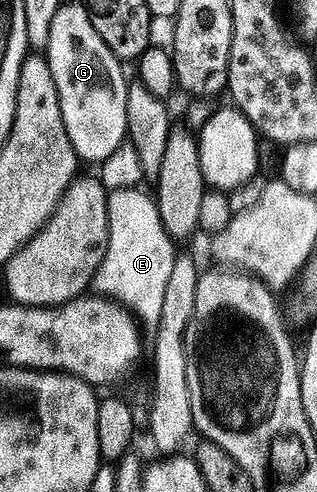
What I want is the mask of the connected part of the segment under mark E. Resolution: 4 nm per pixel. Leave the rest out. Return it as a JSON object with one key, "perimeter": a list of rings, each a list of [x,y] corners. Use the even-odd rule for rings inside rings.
{"perimeter":[[[137,187],[135,189],[113,189],[109,192],[110,239],[102,267],[96,272],[94,289],[99,296],[124,306],[129,313],[138,318],[139,324],[145,330],[156,331],[162,319],[166,287],[169,286],[171,277],[174,242],[162,223],[162,215],[156,206],[155,196],[151,192],[143,193],[142,190],[143,188]]]}

